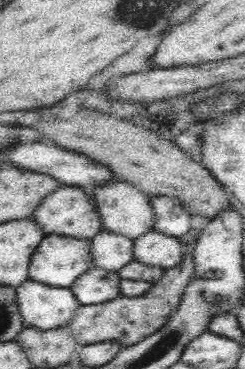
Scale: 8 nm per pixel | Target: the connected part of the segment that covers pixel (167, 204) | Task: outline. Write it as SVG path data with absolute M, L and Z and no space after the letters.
M158 196L150 199L152 214L155 217L153 231L168 237L181 238L190 230L191 215L175 198Z

